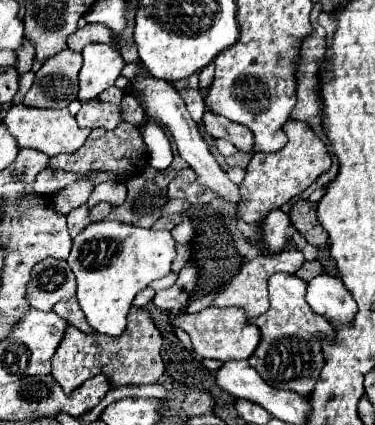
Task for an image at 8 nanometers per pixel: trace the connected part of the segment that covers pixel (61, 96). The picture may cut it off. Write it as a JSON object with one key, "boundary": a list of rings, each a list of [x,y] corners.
{"boundary":[[[68,48],[48,58],[36,72],[24,104],[30,108],[66,108],[76,98],[80,64],[82,56]]]}

